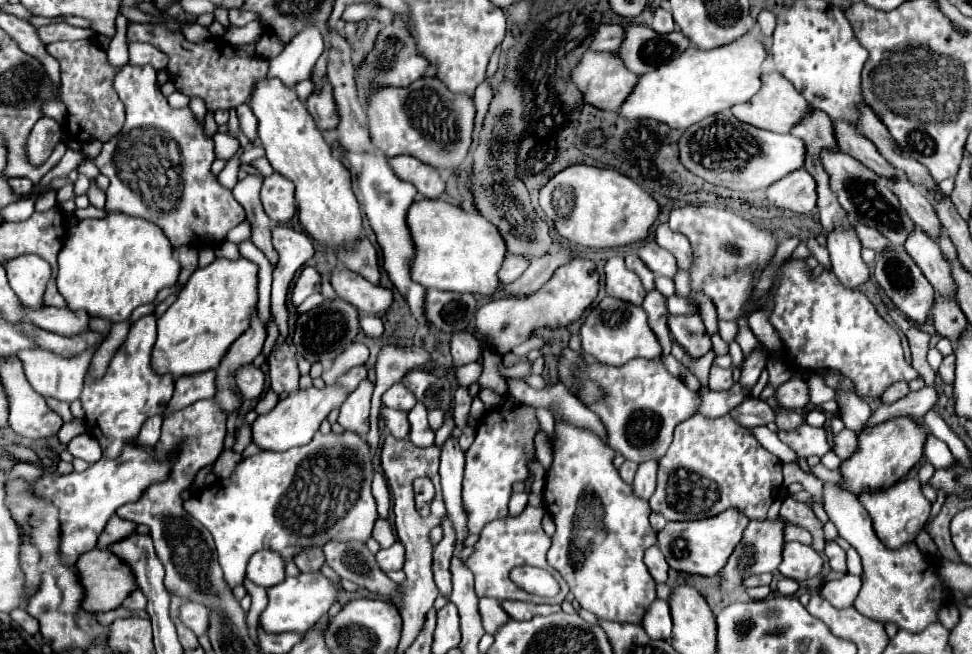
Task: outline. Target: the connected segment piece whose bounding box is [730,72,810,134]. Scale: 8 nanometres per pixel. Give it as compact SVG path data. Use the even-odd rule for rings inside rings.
M770 72L770 74L762 74L762 88L758 90L758 94L754 94L748 102L744 104L736 104L734 108L730 108L732 116L762 128L762 130L770 130L770 132L778 132L778 134L786 134L790 132L790 128L804 116L810 112L808 102L802 98L800 92L796 92L796 88L778 72Z

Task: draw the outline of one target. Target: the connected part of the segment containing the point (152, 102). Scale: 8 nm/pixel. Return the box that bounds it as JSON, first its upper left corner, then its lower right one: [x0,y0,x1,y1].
[38,64,246,248]

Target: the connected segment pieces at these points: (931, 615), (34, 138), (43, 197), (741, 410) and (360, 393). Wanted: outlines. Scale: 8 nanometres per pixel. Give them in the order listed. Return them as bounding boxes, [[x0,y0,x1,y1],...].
[[824,484,952,632],[26,116,62,166],[34,192,56,212],[730,398,774,428],[338,380,374,436]]

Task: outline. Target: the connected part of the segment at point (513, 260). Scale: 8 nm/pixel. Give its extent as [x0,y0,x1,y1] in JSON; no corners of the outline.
[500,254,530,284]

